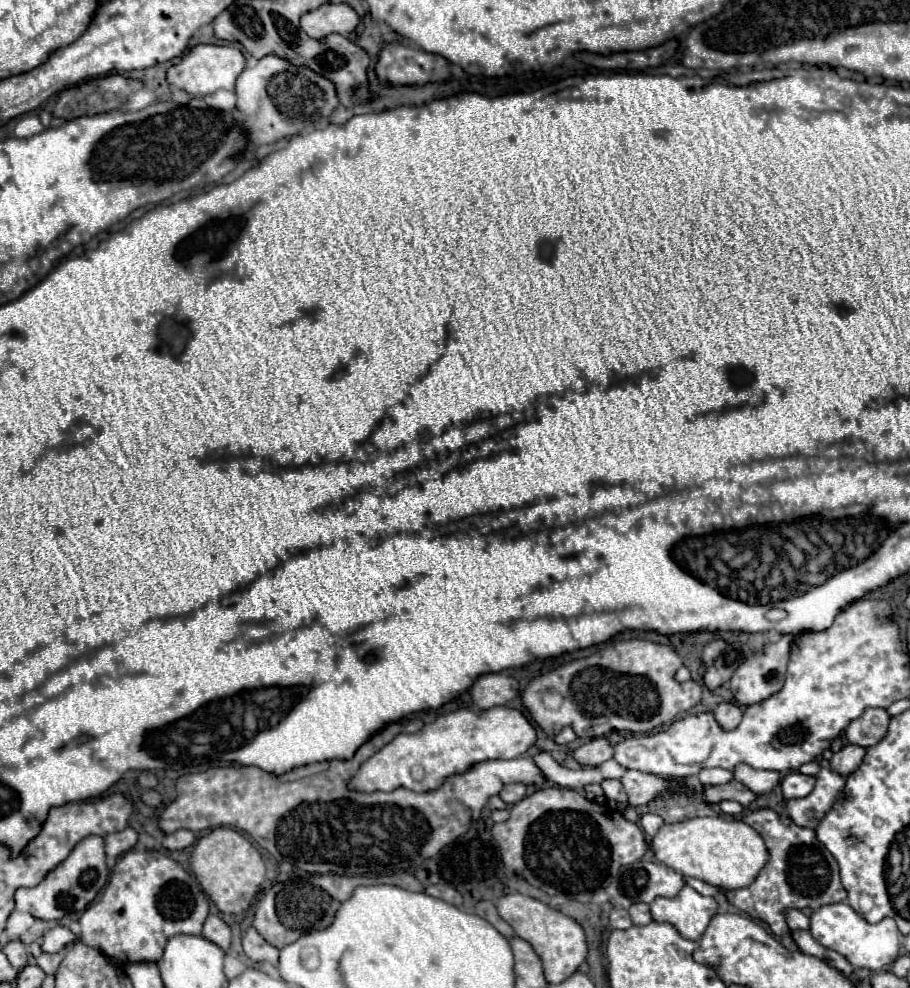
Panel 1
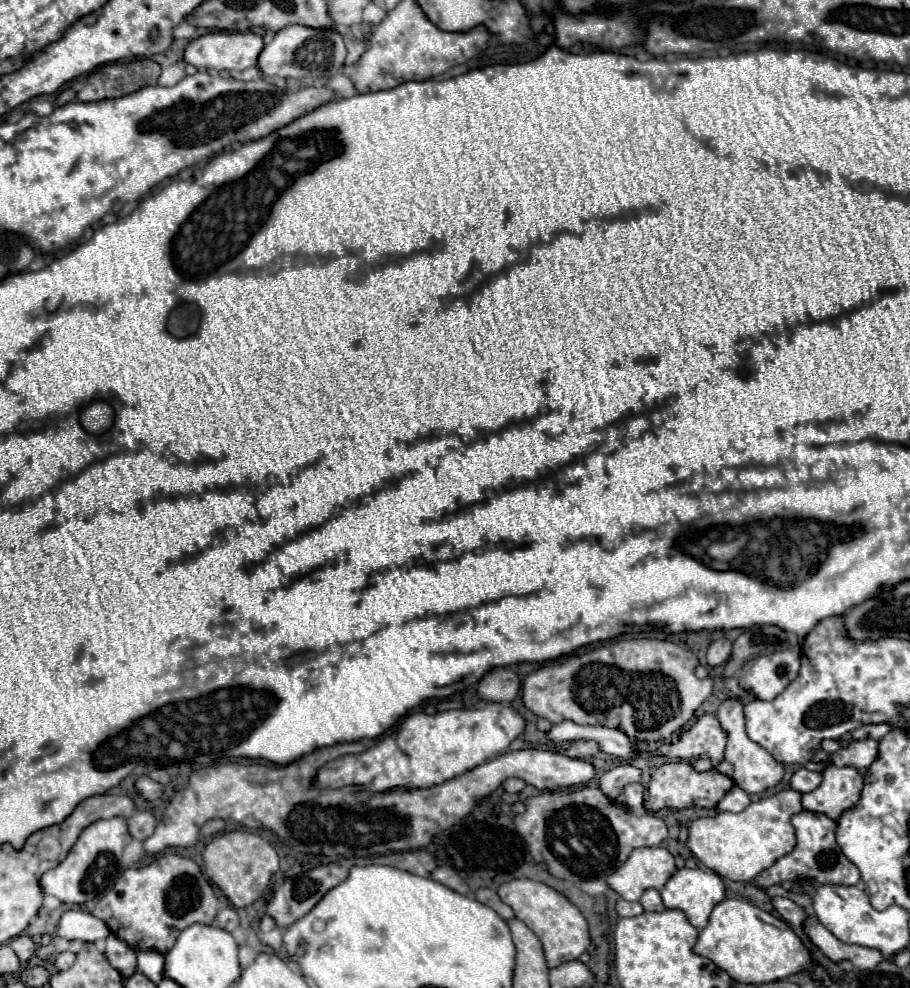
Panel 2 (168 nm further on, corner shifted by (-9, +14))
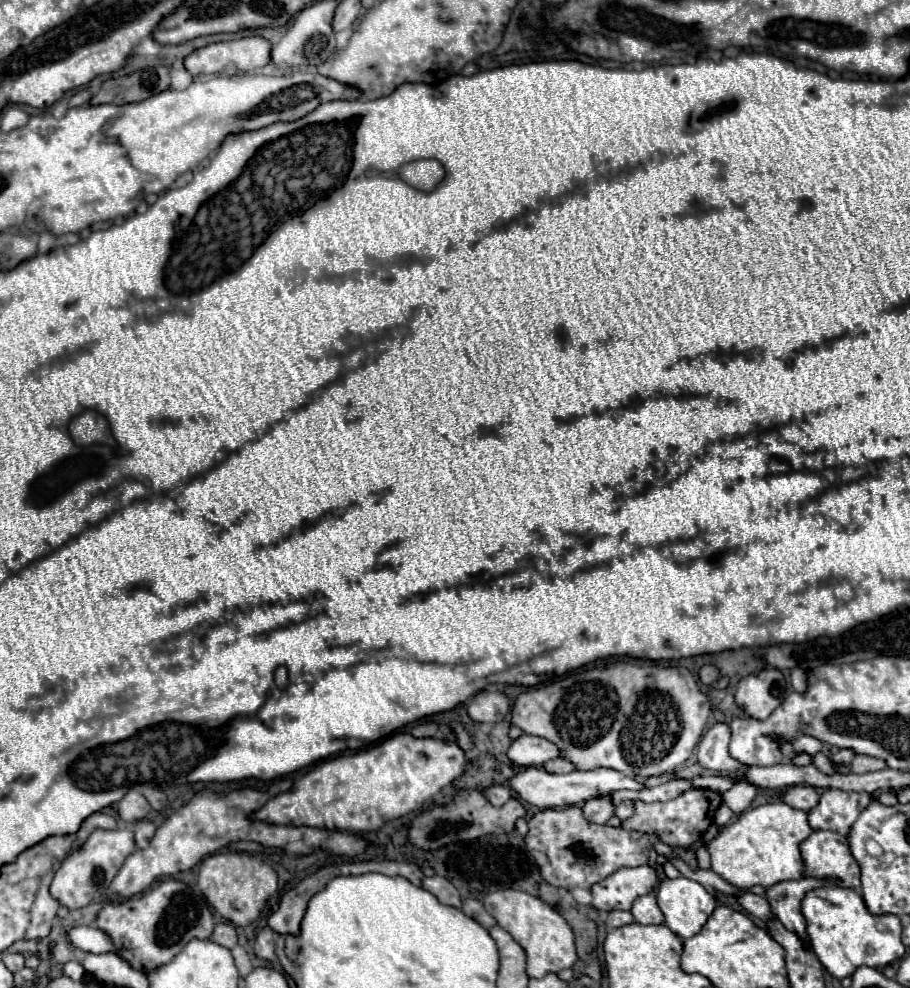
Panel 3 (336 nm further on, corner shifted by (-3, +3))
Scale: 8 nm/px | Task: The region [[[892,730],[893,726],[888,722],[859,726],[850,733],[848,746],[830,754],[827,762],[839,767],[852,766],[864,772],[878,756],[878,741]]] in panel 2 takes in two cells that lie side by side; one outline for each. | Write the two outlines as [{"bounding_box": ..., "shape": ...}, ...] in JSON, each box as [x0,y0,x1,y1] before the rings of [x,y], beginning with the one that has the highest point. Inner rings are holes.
[{"bounding_box":[849,722,893,741],"shape":[[[880,722],[876,724],[864,724],[864,726],[859,726],[855,728],[852,733],[850,733],[849,738],[853,740],[863,740],[866,738],[873,738],[873,740],[880,741],[888,732],[893,730],[888,722]]]},{"bounding_box":[827,738,878,772],"shape":[[[873,738],[848,741],[848,746],[840,747],[836,752],[830,754],[827,762],[839,767],[852,766],[861,772],[866,771],[878,756],[878,741]]]}]

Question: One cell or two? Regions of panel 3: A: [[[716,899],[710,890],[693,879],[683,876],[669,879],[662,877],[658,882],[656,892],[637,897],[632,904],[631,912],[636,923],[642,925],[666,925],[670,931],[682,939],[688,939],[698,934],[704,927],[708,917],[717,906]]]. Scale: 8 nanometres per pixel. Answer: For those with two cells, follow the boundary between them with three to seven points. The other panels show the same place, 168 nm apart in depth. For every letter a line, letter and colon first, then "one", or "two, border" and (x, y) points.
A: two, border (656, 892), (657, 906), (664, 918), (663, 924)

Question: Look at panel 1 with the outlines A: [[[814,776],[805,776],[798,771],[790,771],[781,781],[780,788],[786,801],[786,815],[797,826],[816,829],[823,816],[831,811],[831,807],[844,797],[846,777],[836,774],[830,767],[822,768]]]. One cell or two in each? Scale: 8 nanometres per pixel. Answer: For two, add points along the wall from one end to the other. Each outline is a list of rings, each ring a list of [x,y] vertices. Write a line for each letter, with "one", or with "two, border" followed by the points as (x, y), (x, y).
A: two, border (816, 777), (810, 792), (802, 797), (795, 797), (786, 801)

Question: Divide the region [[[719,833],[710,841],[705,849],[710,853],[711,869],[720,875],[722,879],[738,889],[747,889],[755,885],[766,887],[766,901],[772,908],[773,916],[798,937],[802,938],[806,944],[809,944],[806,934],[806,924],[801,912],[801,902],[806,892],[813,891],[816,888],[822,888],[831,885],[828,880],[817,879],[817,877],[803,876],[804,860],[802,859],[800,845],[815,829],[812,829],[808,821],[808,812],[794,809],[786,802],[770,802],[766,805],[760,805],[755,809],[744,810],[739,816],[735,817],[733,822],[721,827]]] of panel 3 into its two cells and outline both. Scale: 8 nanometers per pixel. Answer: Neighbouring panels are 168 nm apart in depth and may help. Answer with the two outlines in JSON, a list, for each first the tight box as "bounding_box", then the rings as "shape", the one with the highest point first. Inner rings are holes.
[{"bounding_box":[705,802,815,889],"shape":[[[770,802],[744,810],[733,822],[721,827],[705,849],[710,853],[711,869],[738,889],[755,885],[770,887],[782,881],[802,879],[804,860],[800,845],[815,829],[808,821],[808,812],[794,809],[786,802]]]},{"bounding_box":[766,876,831,944],"shape":[[[803,876],[802,879],[782,881],[766,888],[766,901],[772,908],[773,916],[798,937],[809,944],[806,924],[801,912],[801,902],[806,892],[831,885],[828,880]]]}]

